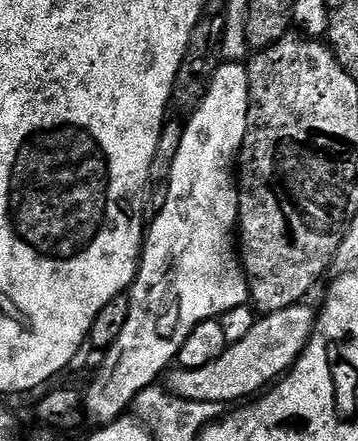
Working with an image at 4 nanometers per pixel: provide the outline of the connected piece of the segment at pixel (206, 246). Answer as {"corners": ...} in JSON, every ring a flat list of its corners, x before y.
{"corners":[[220,62,203,100,190,112,188,119,191,120,186,120,181,149,177,149,177,161,173,161,169,197,161,213,154,216,146,228,139,272,129,288,129,321,125,321,121,337,107,348,102,356,103,364,96,369,85,390,83,411,86,418,88,415,93,422,99,423,95,425,114,423,120,418,137,395,152,386,158,380,155,378,159,374,160,378,178,360,185,337,189,337,201,321,219,319,229,309,237,309,248,302,247,277,233,234,239,225,239,188,235,170,245,141,248,117,249,77,246,66,242,62]]}

